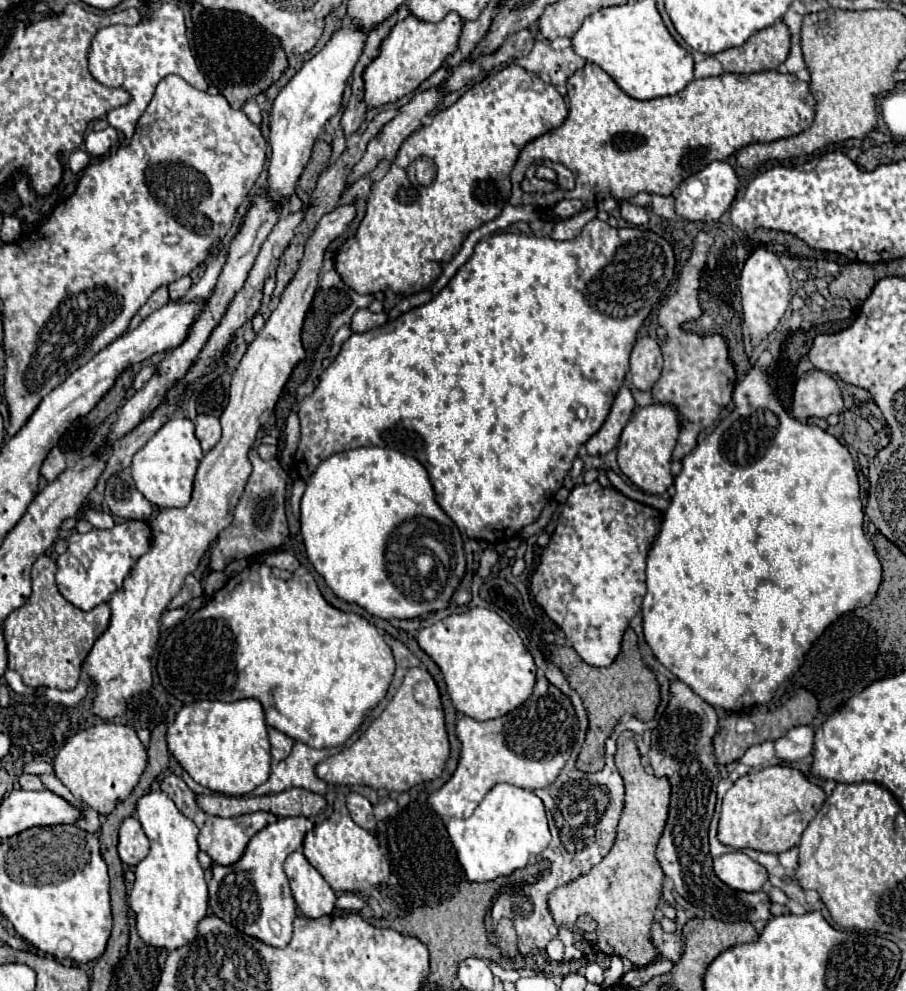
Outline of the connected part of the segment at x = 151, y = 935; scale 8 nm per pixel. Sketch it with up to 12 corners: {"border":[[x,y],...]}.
{"border":[[162,791],[136,815],[150,853],[128,903],[140,939],[196,939],[208,887],[198,827]]}

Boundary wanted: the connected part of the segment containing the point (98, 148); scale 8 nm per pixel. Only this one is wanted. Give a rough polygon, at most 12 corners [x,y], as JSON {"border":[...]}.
{"border":[[114,127],[86,135],[84,145],[90,155],[108,153],[118,141]]}

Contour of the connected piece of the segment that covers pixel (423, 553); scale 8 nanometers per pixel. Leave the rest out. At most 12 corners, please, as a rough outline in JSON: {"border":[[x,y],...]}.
{"border":[[334,453],[310,563],[380,619],[446,609],[466,557],[420,461]]}

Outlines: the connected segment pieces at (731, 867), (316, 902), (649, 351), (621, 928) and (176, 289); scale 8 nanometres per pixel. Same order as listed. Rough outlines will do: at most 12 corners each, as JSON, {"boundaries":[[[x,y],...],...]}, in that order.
{"boundaries":[[[734,851],[714,859],[720,881],[740,891],[760,891],[768,871]],[[302,851],[288,855],[296,905],[318,919],[332,913],[336,895]],[[638,337],[632,383],[650,391],[662,371],[662,353],[652,337]],[[632,731],[614,759],[626,803],[614,849],[556,887],[556,925],[592,915],[598,949],[644,967],[662,897],[656,845],[670,781]],[[180,277],[170,283],[170,299],[180,299],[188,293],[192,279]]]}

